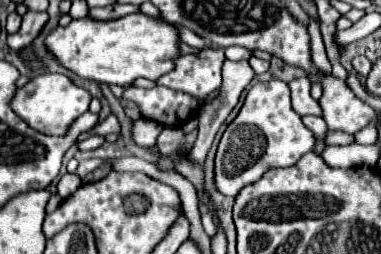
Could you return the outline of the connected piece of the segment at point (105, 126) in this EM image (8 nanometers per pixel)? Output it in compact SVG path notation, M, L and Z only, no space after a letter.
M110 114L105 120L98 123L94 128L92 128L91 130L85 133L82 133L79 136L77 143L82 142L83 140L95 134L106 136L107 134L110 133L115 133L115 134L120 133L120 124L114 114Z

